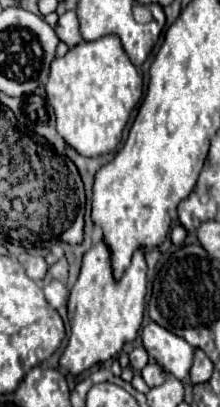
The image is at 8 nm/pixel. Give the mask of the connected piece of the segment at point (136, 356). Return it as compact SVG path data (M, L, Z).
M135 348L135 350L131 350L129 360L131 360L133 370L141 370L147 364L147 352L143 348Z

